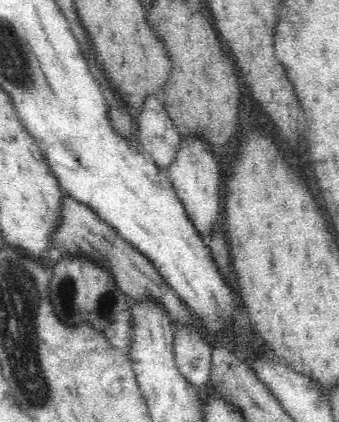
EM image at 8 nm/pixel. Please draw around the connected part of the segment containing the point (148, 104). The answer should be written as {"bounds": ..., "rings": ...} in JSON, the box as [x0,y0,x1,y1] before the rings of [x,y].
{"bounds":[136,95,180,170],"rings":[[[146,95],[136,116],[140,131],[139,149],[152,156],[156,166],[167,170],[180,148],[180,137],[159,95]]]}

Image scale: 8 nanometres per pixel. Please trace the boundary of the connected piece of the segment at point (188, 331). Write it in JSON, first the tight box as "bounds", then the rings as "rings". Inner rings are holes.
{"bounds":[173,323,212,387],"rings":[[[192,323],[174,327],[173,353],[180,374],[195,387],[208,384],[212,367],[210,343]]]}

